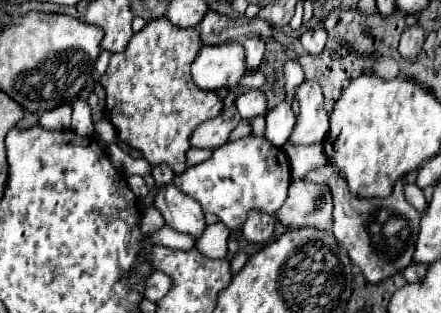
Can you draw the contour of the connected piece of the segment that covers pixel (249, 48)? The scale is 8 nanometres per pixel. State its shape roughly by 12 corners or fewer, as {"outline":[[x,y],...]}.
{"outline":[[246,38],[246,68],[258,68],[264,60],[264,40]]}

